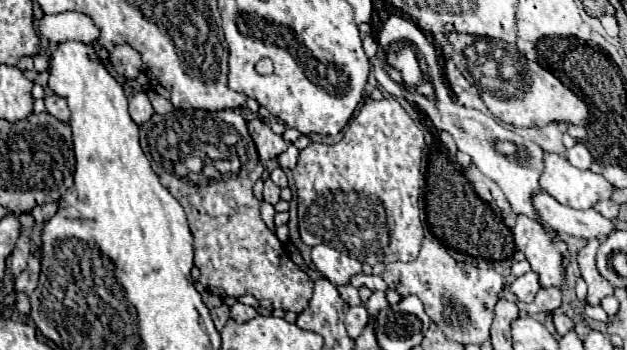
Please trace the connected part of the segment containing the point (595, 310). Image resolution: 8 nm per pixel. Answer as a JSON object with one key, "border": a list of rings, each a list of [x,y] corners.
{"border":[[[585,303],[585,317],[595,319],[595,321],[603,321],[603,323],[609,321],[609,315],[599,305],[587,305],[587,303]]]}

